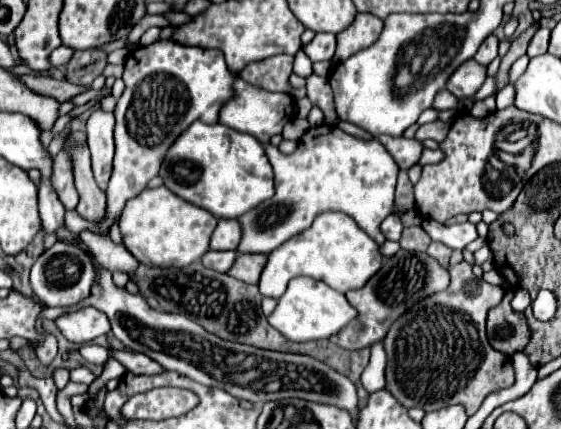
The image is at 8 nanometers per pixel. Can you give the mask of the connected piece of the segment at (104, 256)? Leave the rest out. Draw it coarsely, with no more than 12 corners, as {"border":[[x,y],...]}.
{"border":[[85,231],[91,253],[109,271],[133,275],[137,259],[107,235]]}

